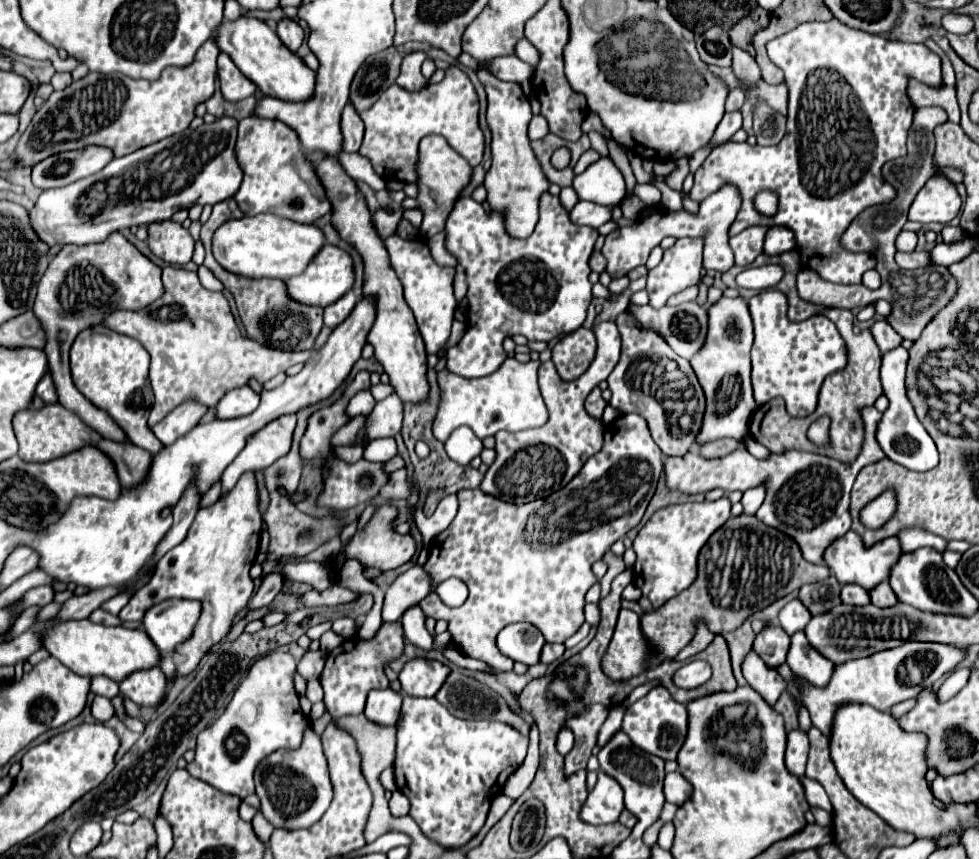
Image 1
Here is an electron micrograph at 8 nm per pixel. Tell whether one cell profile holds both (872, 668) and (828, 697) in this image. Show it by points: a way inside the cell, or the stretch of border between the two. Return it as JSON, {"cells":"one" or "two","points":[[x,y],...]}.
{"cells":"one","points":[[829,697]]}

